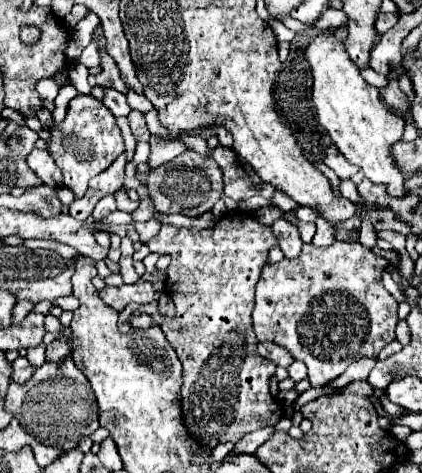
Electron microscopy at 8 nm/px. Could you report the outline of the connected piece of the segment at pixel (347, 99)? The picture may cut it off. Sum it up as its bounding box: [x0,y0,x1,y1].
[304,27,406,197]

